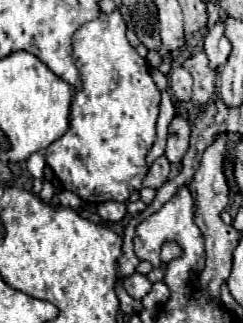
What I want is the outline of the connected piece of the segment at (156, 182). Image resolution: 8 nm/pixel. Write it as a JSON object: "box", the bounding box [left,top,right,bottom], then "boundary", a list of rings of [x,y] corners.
{"box":[142,157,170,189],"boundary":[[[160,157],[152,163],[146,179],[142,182],[143,187],[152,187],[152,189],[160,189],[166,181],[168,181],[168,173],[170,173],[170,163],[168,159]]]}

